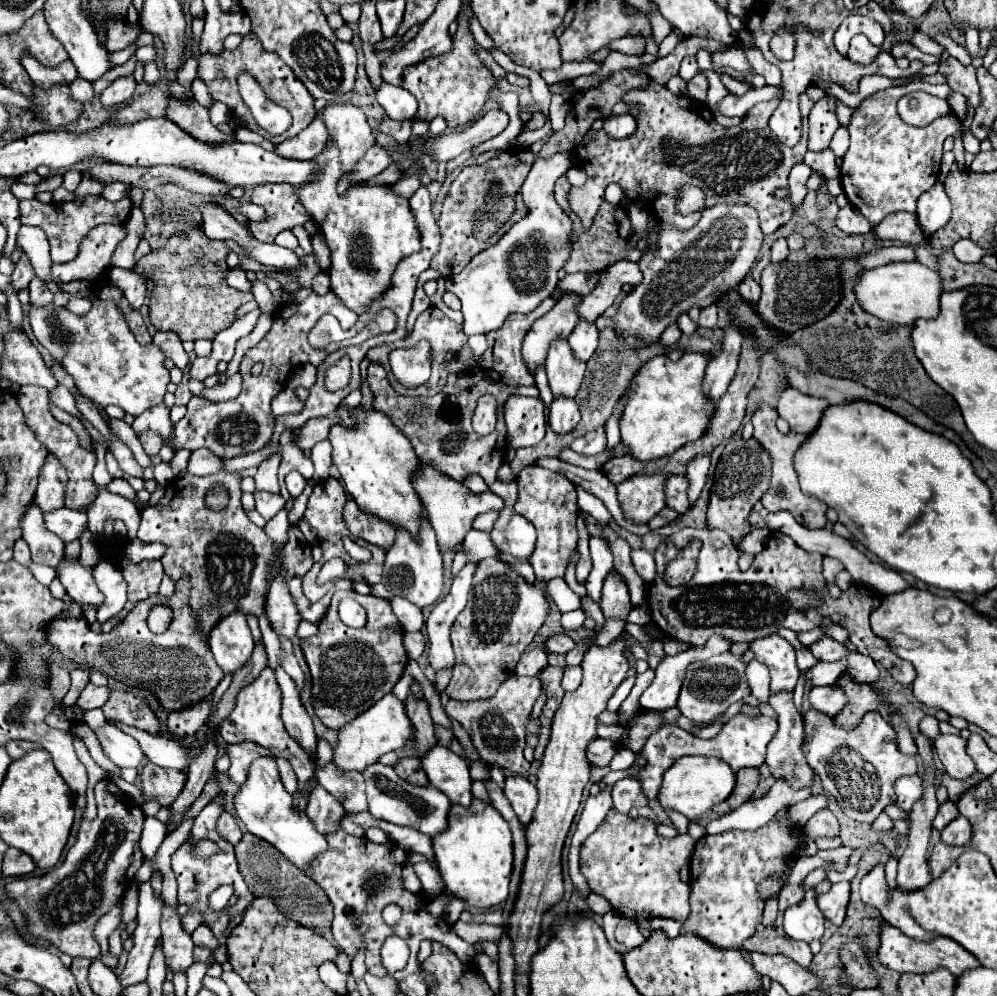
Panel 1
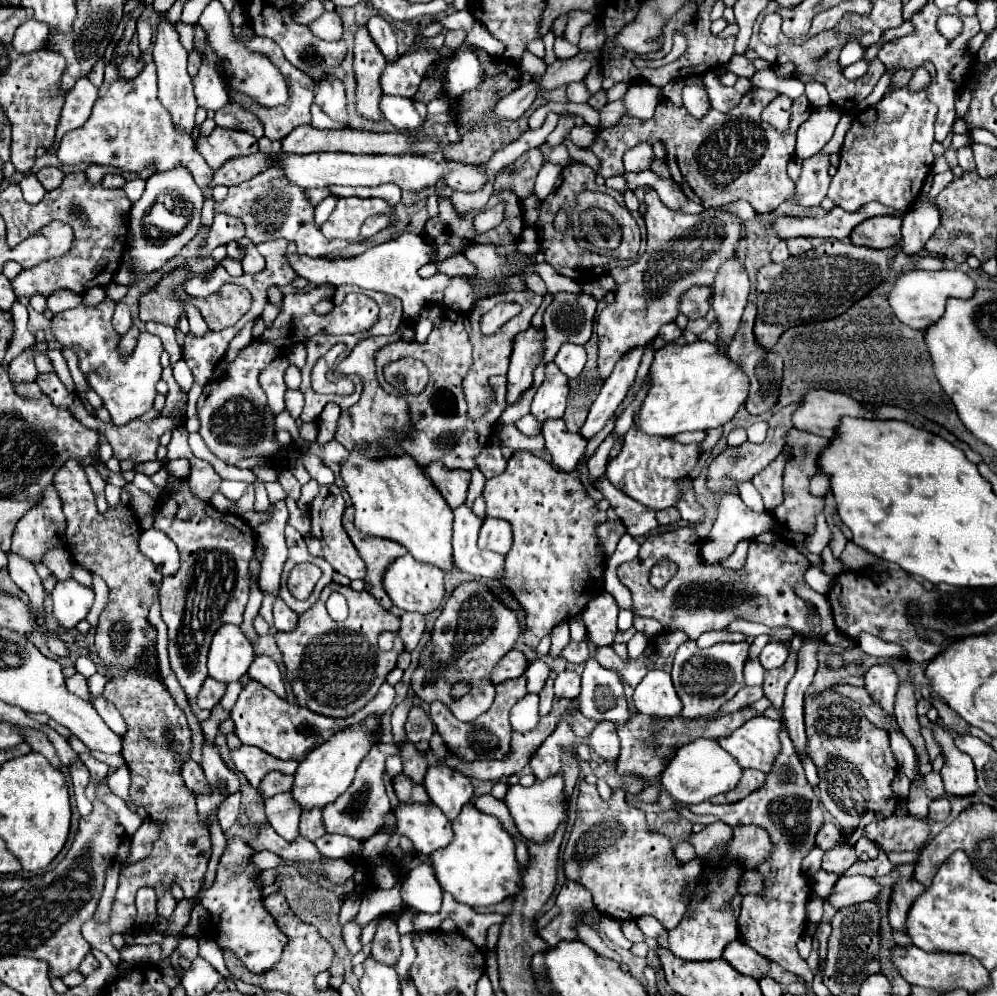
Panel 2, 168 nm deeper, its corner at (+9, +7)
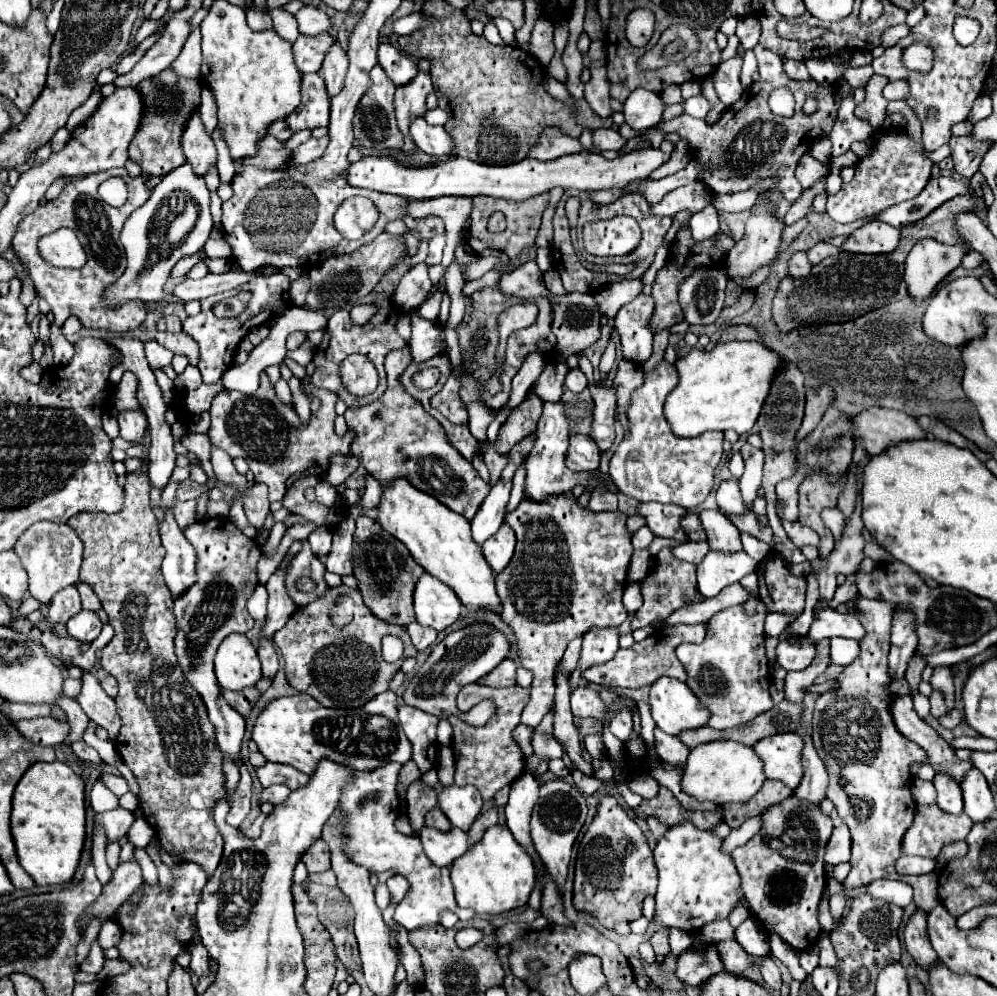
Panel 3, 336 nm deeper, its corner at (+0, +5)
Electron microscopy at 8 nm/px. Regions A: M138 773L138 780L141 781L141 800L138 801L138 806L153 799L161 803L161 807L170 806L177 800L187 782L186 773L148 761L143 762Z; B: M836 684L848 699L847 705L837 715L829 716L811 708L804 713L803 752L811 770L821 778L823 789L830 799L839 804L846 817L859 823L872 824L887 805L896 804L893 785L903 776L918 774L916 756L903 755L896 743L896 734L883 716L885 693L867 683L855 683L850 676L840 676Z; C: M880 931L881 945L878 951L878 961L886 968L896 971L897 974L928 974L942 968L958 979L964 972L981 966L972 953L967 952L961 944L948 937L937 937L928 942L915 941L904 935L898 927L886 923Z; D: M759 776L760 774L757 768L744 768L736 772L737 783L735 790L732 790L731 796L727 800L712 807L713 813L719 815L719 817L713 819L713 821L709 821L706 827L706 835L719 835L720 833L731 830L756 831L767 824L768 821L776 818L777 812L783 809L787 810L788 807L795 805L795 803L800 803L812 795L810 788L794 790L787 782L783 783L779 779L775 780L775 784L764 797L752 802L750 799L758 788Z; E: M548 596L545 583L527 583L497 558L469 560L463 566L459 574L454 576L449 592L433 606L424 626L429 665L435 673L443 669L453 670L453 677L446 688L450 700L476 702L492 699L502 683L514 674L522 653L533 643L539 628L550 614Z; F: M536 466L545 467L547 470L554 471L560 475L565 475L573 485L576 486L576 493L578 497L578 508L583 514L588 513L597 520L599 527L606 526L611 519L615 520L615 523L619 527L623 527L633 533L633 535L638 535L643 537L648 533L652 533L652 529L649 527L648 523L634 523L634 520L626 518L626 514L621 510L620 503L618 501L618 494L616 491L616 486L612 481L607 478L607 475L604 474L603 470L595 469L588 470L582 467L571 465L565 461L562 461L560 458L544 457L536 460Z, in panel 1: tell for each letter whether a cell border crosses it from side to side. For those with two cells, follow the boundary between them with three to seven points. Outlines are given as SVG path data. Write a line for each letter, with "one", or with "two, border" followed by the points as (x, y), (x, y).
A: one
B: two, border (880, 711), (868, 711), (851, 729), (839, 725), (835, 721), (834, 716)
C: one
D: two, border (750, 800), (734, 809), (719, 816)
E: two, border (480, 560), (472, 576), (466, 603), (450, 627), (449, 637), (455, 657), (452, 669)
F: two, border (576, 486), (580, 485), (597, 497), (612, 518)

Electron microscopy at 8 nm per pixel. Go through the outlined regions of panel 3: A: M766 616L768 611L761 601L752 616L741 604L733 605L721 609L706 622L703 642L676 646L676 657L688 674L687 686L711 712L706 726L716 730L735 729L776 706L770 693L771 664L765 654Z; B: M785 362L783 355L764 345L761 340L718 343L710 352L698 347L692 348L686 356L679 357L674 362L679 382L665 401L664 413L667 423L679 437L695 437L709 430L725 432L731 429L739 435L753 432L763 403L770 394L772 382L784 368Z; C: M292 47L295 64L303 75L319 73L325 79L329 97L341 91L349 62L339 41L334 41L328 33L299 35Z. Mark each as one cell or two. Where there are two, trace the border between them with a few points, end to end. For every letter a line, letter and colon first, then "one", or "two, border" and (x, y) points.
A: one
B: one
C: two, border (333, 40), (326, 49), (322, 64), (317, 70), (318, 72)

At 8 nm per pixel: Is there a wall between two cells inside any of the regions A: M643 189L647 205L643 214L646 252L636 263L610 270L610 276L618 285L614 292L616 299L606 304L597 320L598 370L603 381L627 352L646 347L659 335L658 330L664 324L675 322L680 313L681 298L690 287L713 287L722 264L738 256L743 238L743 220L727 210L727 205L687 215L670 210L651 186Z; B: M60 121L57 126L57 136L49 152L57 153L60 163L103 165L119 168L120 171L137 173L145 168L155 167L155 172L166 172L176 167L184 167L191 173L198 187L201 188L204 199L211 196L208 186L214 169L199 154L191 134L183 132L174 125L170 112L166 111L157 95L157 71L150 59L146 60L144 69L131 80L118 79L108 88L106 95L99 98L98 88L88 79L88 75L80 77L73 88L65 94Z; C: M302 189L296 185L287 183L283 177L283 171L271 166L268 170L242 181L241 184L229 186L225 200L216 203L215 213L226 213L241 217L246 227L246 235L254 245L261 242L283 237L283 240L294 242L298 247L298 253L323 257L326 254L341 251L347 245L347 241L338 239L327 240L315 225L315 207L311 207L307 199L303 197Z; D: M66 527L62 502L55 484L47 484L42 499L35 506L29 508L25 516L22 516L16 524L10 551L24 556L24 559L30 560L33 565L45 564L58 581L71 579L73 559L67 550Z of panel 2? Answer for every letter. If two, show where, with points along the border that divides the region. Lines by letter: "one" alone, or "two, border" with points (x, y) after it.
A: one
B: two, border (98, 97), (83, 124), (68, 131), (59, 141), (56, 151)
C: one
D: two, border (66, 547), (56, 544), (49, 545), (40, 558), (41, 562)

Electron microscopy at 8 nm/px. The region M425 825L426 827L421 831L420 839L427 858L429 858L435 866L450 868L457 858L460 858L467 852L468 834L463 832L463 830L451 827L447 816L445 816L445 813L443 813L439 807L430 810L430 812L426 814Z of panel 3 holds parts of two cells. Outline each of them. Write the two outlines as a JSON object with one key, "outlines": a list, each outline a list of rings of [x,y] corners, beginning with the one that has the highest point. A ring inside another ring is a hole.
{"outlines":[[[[439,807],[430,810],[430,812],[426,814],[425,825],[426,827],[439,830],[440,833],[446,833],[452,829],[447,816],[445,816],[445,813],[443,813]]],[[[424,827],[420,834],[422,846],[425,854],[435,866],[450,868],[453,862],[460,858],[468,850],[468,834],[463,830],[458,830],[452,827],[451,831],[440,833],[437,829]]]]}

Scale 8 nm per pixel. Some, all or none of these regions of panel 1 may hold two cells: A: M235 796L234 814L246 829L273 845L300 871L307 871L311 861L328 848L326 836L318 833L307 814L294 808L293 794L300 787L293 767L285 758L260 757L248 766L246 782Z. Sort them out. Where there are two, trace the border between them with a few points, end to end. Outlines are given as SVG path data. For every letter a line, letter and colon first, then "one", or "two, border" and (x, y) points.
A: two, border (276, 758), (278, 777), (282, 786), (292, 795)

